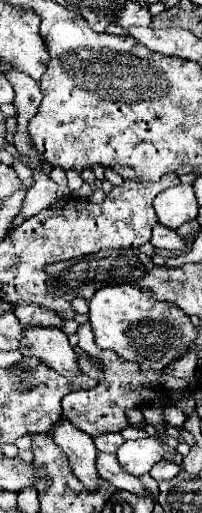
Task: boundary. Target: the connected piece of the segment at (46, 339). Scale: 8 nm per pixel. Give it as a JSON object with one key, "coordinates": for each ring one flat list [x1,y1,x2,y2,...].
{"coordinates":[[24,329,24,337,20,339,20,353,42,359,64,377,76,377,76,373,80,373,76,353,60,329]]}

